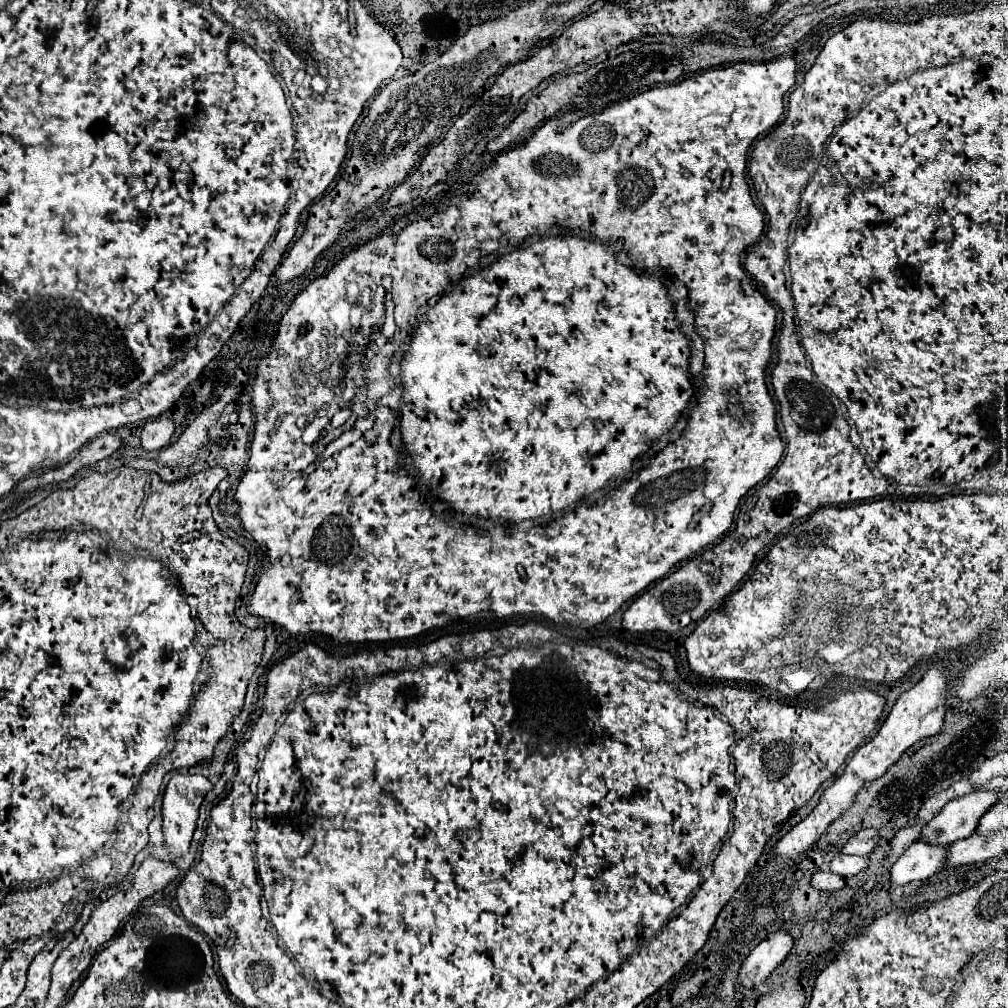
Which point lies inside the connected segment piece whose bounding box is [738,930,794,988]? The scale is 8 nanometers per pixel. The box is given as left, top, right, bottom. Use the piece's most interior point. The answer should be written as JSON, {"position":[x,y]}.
{"position":[774,948]}

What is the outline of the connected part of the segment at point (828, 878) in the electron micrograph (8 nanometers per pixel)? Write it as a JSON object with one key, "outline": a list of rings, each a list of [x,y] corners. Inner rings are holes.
{"outline":[[[824,870],[824,872],[816,872],[812,876],[812,882],[810,882],[816,890],[822,890],[822,892],[836,892],[836,890],[842,890],[844,888],[844,878],[840,878],[838,874],[830,872],[830,870]]]}

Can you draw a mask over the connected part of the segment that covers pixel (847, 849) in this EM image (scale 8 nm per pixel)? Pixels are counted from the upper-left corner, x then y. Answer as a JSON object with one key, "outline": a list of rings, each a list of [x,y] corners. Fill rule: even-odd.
{"outline":[[[874,828],[868,830],[860,830],[844,848],[844,854],[858,854],[858,856],[868,856],[872,850],[878,848],[880,842],[880,834]]]}

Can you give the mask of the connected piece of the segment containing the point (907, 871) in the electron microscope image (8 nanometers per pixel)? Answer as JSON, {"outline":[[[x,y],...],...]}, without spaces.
{"outline":[[[916,840],[900,854],[900,858],[890,870],[890,876],[894,884],[924,880],[940,872],[946,866],[946,862],[948,862],[946,844],[930,844],[924,840]]]}

